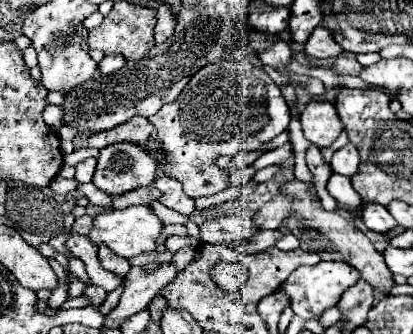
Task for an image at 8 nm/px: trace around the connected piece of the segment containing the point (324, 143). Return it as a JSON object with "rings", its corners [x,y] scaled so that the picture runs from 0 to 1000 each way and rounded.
{"rings":[[[797,302],[748,308],[729,338],[729,380],[738,416],[768,440],[797,440],[831,392],[831,368],[811,338],[811,314]]]}

